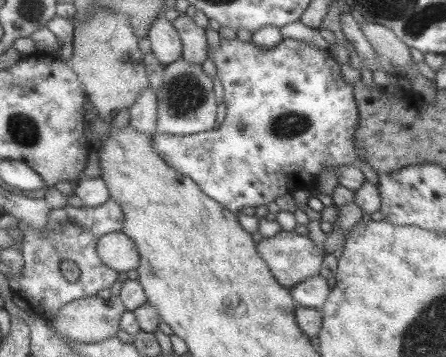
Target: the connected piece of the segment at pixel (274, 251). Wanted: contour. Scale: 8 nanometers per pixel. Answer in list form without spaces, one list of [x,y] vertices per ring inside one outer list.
[[[283,230],[272,237],[262,238],[255,243],[255,250],[266,262],[274,279],[287,290],[309,277],[318,275],[324,256],[321,247],[314,244],[307,236]]]

